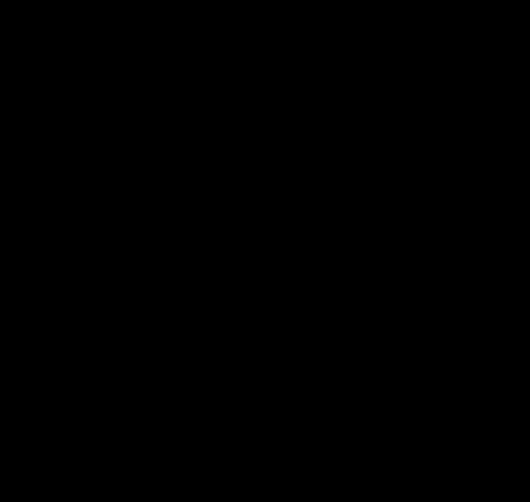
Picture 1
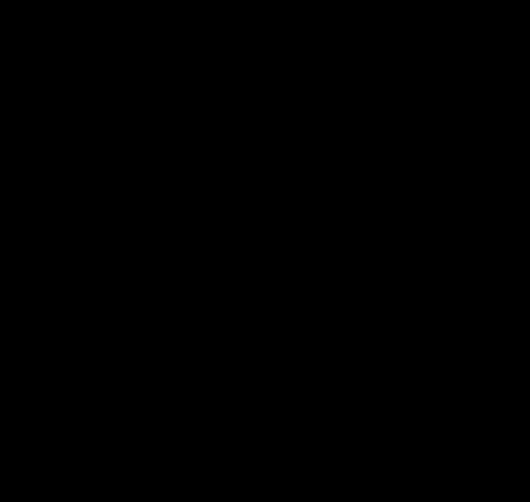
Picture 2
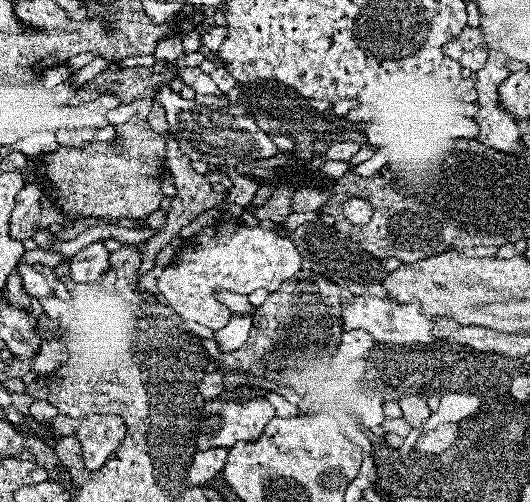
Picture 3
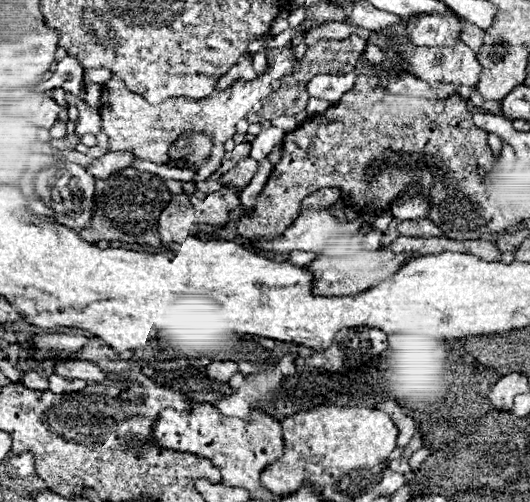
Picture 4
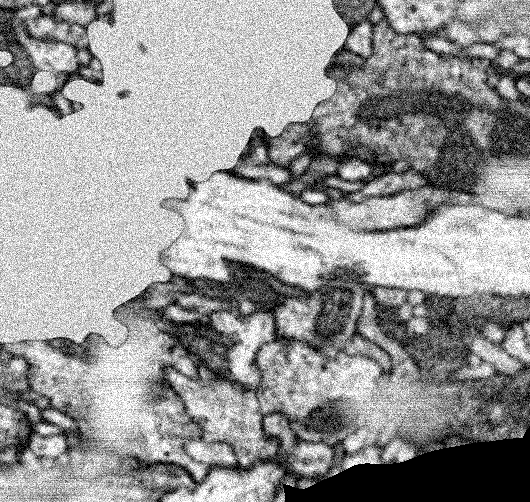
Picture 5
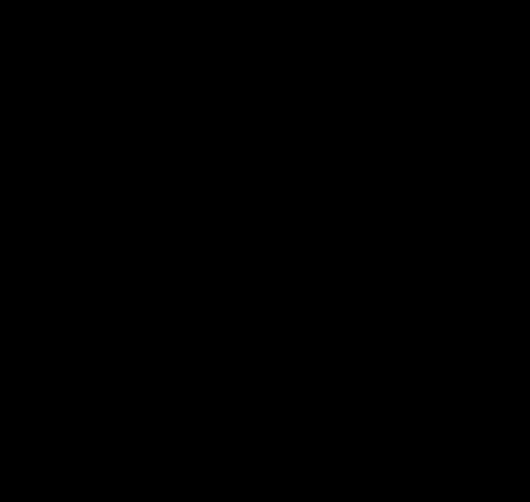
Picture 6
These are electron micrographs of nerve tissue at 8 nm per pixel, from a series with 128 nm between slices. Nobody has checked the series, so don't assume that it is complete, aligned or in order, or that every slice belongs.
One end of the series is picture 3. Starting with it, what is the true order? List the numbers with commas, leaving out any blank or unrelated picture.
3, 5, 4

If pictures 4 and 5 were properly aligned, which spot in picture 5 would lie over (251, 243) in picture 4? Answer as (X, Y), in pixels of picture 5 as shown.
(252, 169)

